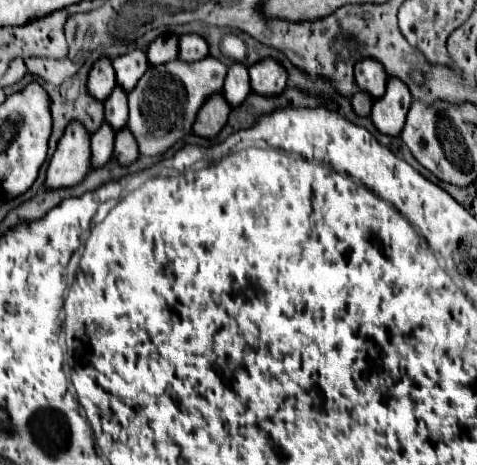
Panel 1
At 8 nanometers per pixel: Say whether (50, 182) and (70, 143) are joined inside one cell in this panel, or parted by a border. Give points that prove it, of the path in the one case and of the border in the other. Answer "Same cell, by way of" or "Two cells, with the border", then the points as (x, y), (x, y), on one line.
Same cell, by way of (64, 164)

